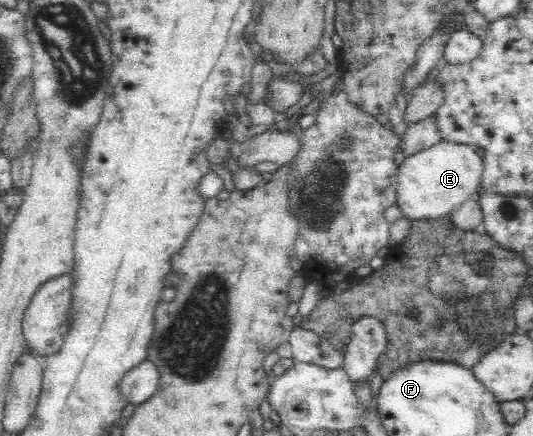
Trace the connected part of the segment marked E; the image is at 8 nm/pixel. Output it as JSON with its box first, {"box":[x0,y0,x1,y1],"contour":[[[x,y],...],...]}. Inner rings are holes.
{"box":[396,140,484,222],"contour":[[[441,140],[437,145],[406,156],[399,167],[396,206],[411,222],[419,218],[443,217],[462,202],[477,196],[484,162],[476,148]]]}

